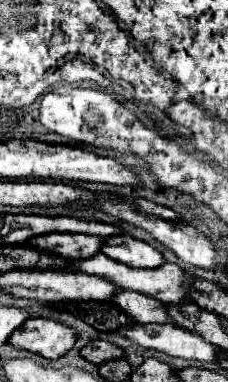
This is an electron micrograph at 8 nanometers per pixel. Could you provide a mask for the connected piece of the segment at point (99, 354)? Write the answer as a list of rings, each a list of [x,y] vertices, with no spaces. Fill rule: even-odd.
[[[94,340],[94,342],[88,342],[82,350],[80,350],[82,358],[86,358],[88,362],[100,366],[102,362],[106,360],[114,360],[114,358],[122,358],[124,352],[122,348],[110,344],[110,342],[102,342],[102,340]]]

